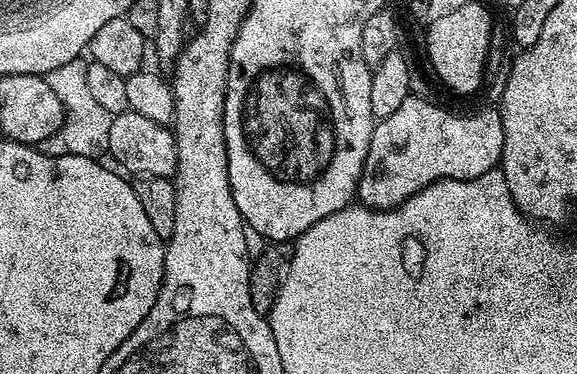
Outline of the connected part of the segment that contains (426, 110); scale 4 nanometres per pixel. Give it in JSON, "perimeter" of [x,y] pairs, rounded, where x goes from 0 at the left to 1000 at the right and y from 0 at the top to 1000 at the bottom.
{"perimeter":[[[714,249],[681,302],[674,302],[674,313],[655,321],[643,348],[633,455],[622,479],[620,540],[648,564],[676,564],[759,479],[825,479],[867,444],[873,388],[875,345],[863,294],[837,297],[832,307],[787,307]]]}

